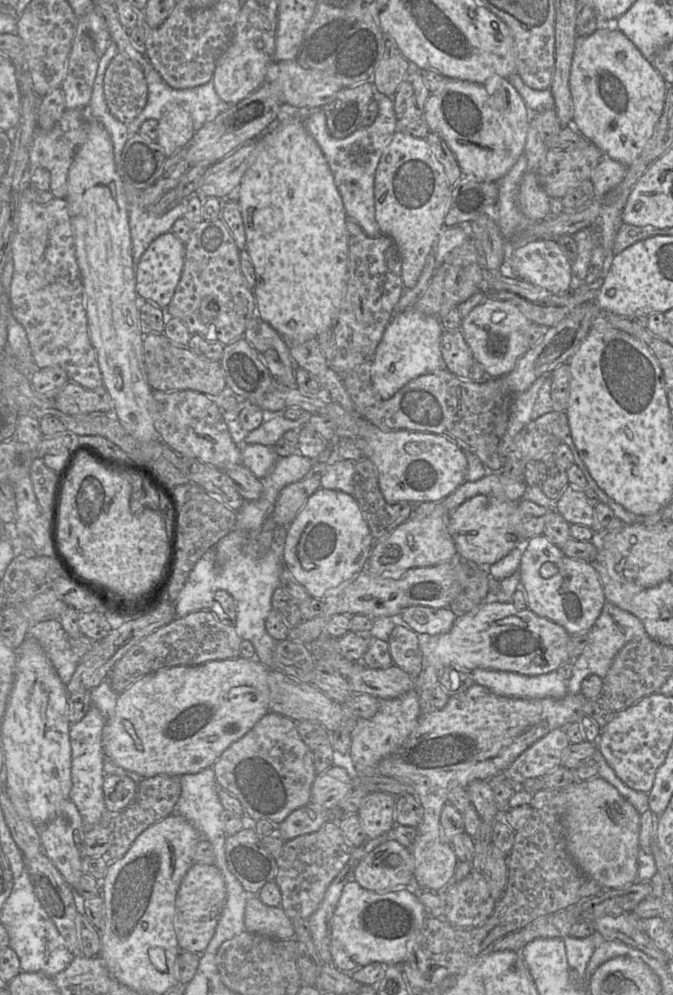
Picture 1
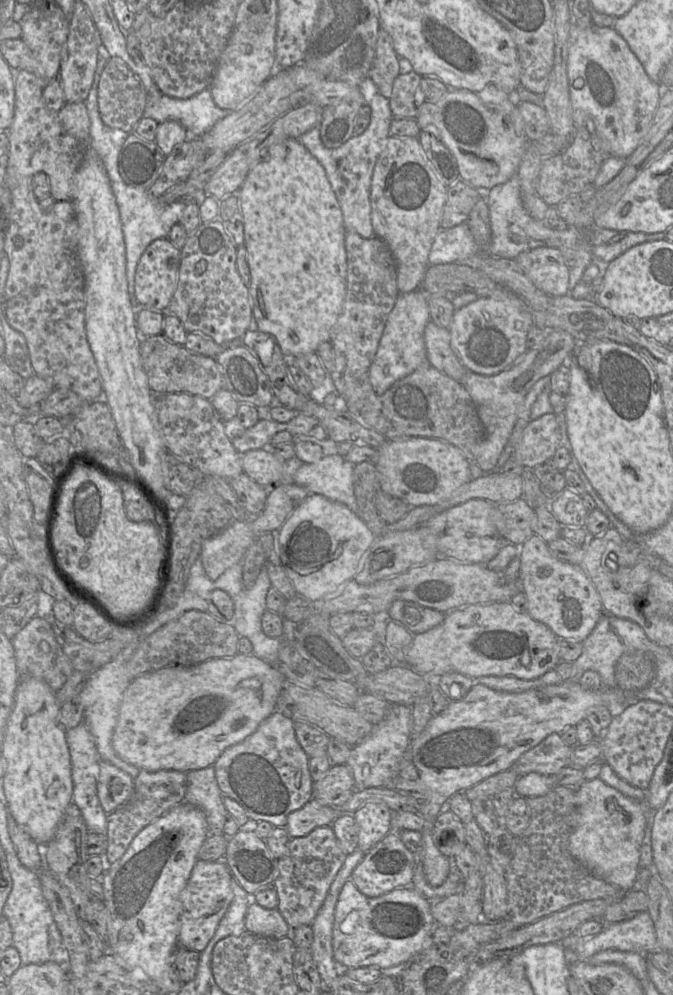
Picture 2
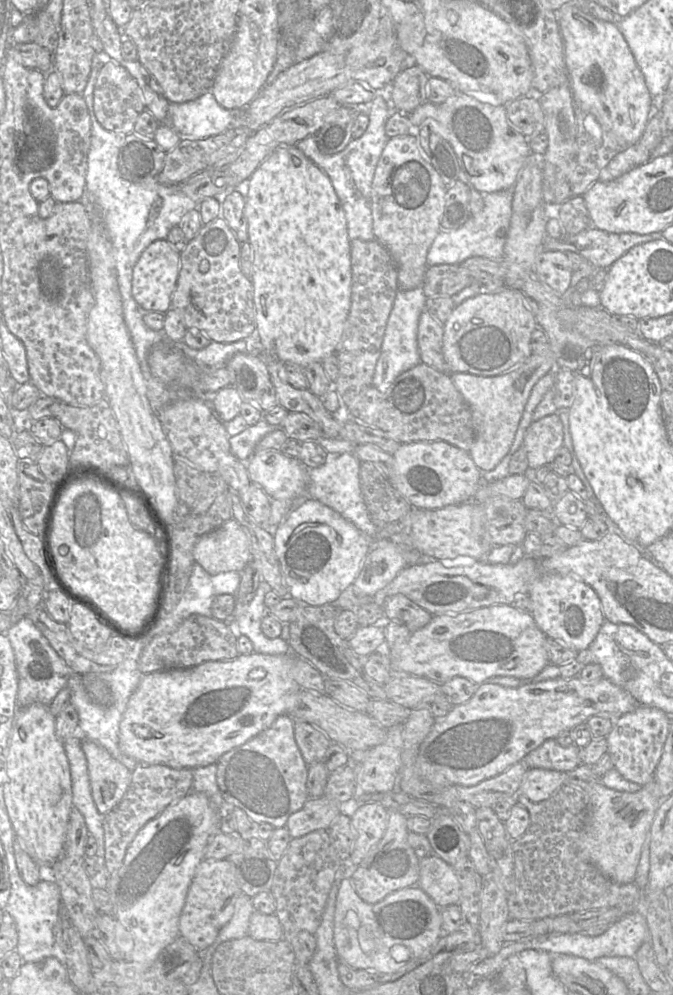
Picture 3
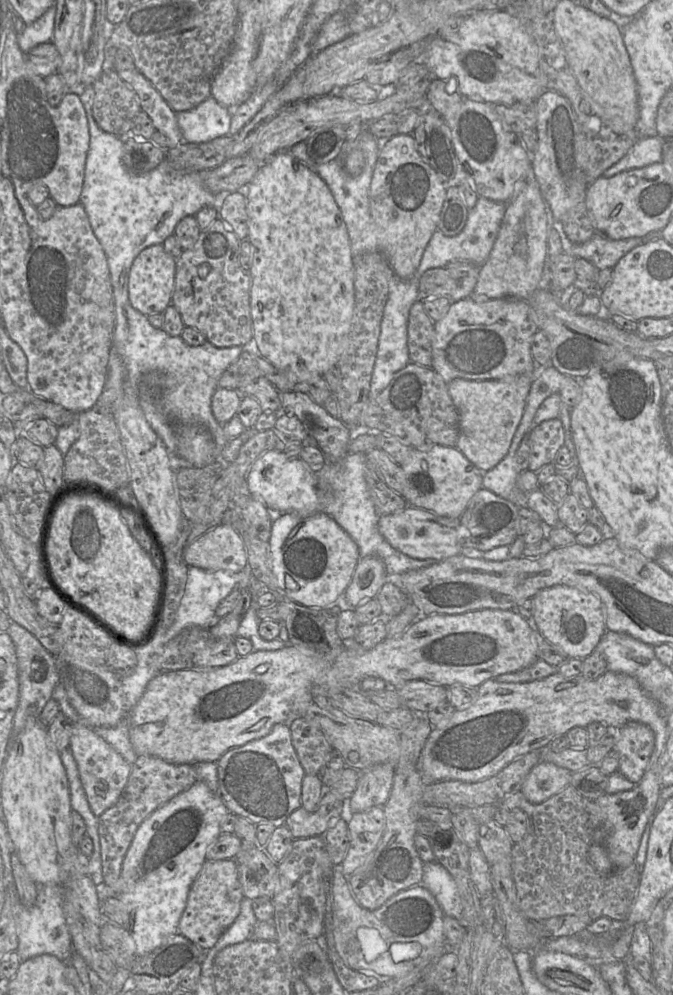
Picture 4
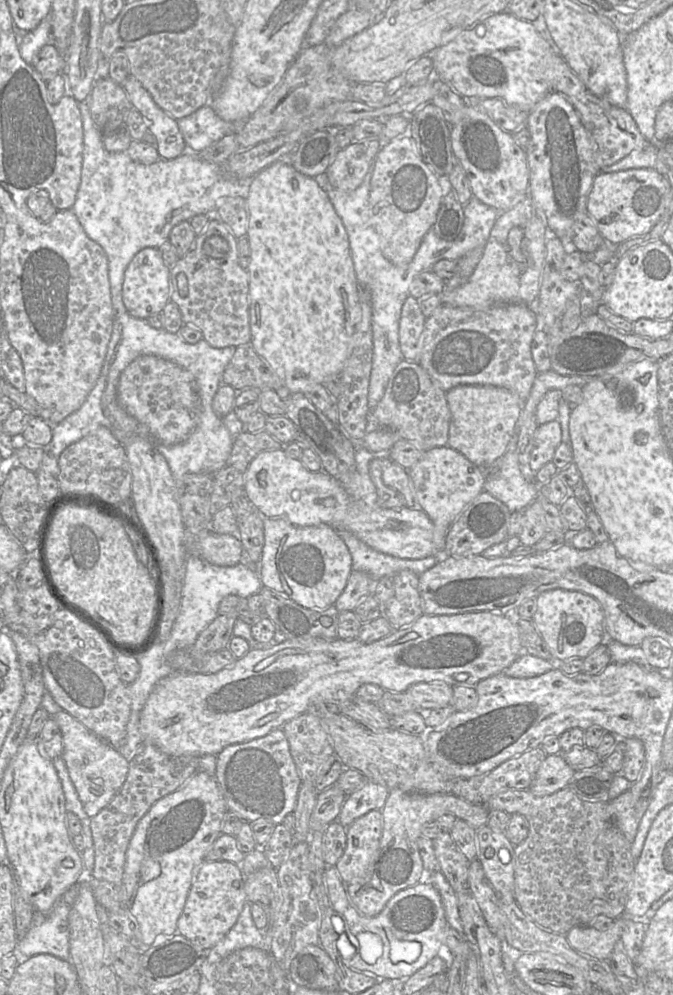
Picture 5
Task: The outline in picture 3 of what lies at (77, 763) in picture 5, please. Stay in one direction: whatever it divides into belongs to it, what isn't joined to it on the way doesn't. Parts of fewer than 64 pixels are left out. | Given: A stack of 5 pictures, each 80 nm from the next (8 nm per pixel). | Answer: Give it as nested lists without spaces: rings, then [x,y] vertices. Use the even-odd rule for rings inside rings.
[[[82,739],[91,793],[97,810],[104,815],[114,808],[125,795],[132,772],[98,743]]]

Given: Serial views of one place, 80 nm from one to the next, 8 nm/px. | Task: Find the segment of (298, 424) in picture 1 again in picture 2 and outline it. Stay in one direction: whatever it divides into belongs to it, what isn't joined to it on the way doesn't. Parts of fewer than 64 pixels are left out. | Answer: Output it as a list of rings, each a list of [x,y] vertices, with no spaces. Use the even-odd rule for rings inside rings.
[[[269,417],[259,419],[258,422],[245,430],[245,432],[233,440],[232,445],[238,453],[244,453],[268,447],[271,439],[280,431],[286,431],[288,423],[280,423]]]

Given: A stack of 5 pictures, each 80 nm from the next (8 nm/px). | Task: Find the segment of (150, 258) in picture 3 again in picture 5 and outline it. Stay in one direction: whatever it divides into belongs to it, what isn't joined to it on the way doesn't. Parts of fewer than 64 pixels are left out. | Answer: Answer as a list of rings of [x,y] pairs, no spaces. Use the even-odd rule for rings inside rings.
[[[147,247],[140,250],[125,270],[122,299],[128,313],[139,319],[148,319],[161,313],[170,301],[171,278],[169,268],[163,261],[159,248]]]

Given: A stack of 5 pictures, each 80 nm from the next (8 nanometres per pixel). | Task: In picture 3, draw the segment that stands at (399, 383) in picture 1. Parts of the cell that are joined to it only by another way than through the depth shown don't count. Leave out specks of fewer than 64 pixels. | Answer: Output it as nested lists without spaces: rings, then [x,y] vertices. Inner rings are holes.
[[[422,287],[406,291],[398,290],[387,320],[380,356],[373,375],[372,386],[378,391],[385,392],[399,375],[421,363],[417,333],[419,318],[425,310],[426,300]]]

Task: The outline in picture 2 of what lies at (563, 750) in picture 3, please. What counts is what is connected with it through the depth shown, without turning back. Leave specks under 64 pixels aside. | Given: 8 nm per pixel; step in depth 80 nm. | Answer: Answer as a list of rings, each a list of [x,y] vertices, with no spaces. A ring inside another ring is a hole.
[[[552,733],[538,745],[523,753],[512,765],[519,776],[536,772],[542,775],[556,775],[568,766],[572,747],[561,738],[560,733]]]

